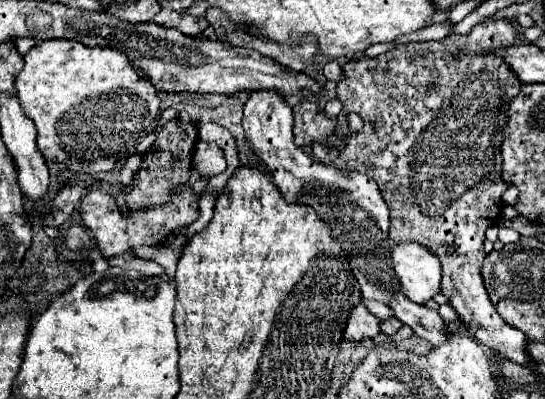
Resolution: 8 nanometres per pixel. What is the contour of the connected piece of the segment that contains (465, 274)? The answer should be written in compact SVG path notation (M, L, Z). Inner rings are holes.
M489 16L475 24L467 36L451 34L439 42L399 44L397 48L375 58L349 60L343 66L345 80L337 84L337 98L343 104L343 110L337 116L337 128L327 144L313 144L311 150L313 156L323 164L337 166L343 172L361 172L377 182L383 200L391 210L389 238L397 244L419 242L439 254L443 264L443 294L451 296L451 306L459 318L469 324L471 334L481 344L499 352L503 358L523 366L527 364L527 352L523 352L523 348L527 348L529 338L521 330L505 324L505 320L497 314L481 276L481 266L485 260L485 230L499 222L503 210L501 194L509 188L501 176L501 142L503 128L507 126L507 104L511 104L511 98L517 96L523 88L523 82L519 76L515 76L513 68L509 68L501 56L495 56L493 50L511 46L515 38L517 30L513 20ZM431 82L437 82L437 90L427 94L427 86ZM349 112L357 112L365 122L359 134L351 134L347 130L345 116ZM327 146L337 146L343 150L341 156L329 154ZM445 244L455 246L457 258L449 258L445 254Z

